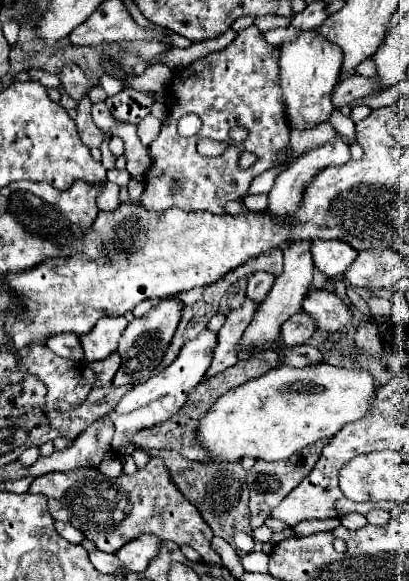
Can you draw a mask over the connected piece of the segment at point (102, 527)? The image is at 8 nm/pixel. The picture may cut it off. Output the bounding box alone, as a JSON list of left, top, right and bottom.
[31,459,221,565]

